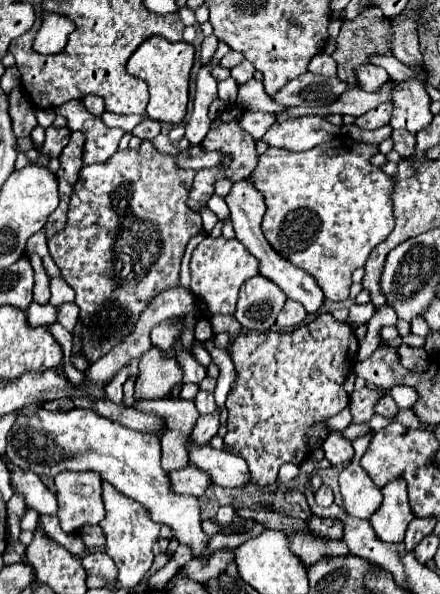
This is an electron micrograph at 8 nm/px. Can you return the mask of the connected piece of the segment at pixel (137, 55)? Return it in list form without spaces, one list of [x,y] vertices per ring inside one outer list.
[[[150,37],[146,39],[128,59],[128,73],[140,77],[148,83],[150,89],[150,103],[148,103],[148,117],[160,123],[180,125],[188,111],[188,87],[190,87],[190,71],[194,65],[194,45],[180,41],[170,43],[164,37]]]

